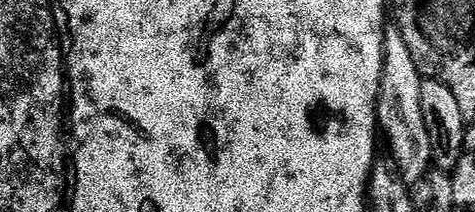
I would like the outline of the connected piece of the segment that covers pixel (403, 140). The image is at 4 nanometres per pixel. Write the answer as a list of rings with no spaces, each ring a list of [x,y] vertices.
[[[396,27],[387,28],[384,43],[384,71],[378,96],[378,124],[384,145],[390,148],[389,160],[403,181],[415,183],[423,180],[432,168],[432,139],[428,139],[428,123],[424,123],[424,111],[420,107],[420,87],[424,78],[412,59],[412,51],[408,51],[408,43],[404,43],[402,32]]]

